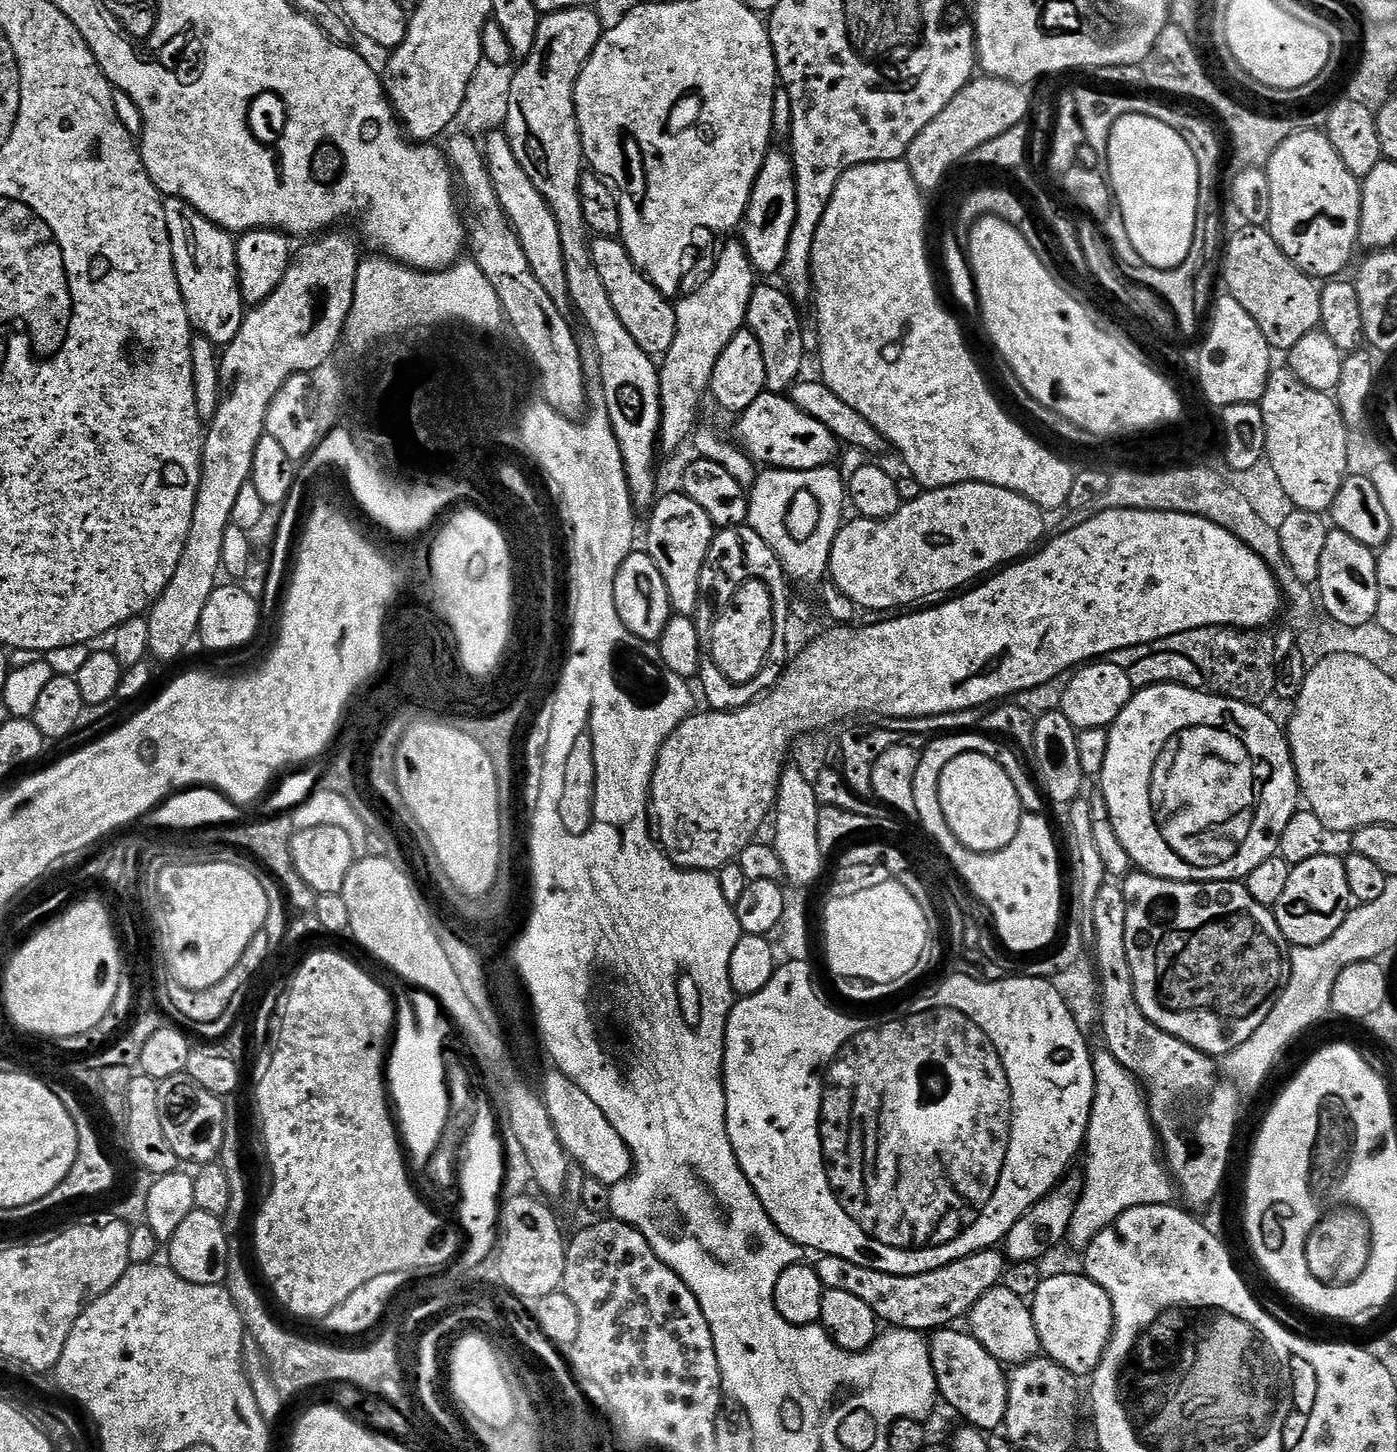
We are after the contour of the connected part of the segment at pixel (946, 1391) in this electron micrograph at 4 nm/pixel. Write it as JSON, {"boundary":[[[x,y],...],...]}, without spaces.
{"boundary":[[[937,1330],[931,1333],[928,1349],[934,1366],[937,1393],[961,1416],[965,1425],[979,1428],[985,1434],[999,1429],[1006,1418],[1006,1402],[1008,1401],[1008,1378],[1005,1365],[992,1357],[982,1345],[967,1331]]]}

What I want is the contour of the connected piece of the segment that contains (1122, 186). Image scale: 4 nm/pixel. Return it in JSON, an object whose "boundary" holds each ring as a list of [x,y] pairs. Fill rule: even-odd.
{"boundary":[[[1143,112],[1128,113],[1118,118],[1110,130],[1106,175],[1112,191],[1116,193],[1116,201],[1120,203],[1128,244],[1140,248],[1140,252],[1144,252],[1144,260],[1152,260],[1152,266],[1158,270],[1182,266],[1198,231],[1196,223],[1201,219],[1198,214],[1198,162],[1194,162],[1194,154],[1190,154],[1186,138],[1156,116],[1145,116]]]}

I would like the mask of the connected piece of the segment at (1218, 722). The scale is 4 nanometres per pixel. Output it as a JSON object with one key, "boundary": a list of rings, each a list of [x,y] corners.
{"boundary":[[[1159,684],[1153,688],[1133,691],[1128,707],[1122,710],[1122,714],[1118,714],[1118,718],[1108,728],[1110,746],[1106,746],[1106,766],[1102,766],[1102,774],[1098,777],[1098,792],[1110,810],[1118,840],[1122,842],[1122,846],[1126,846],[1126,854],[1130,854],[1133,865],[1139,871],[1149,872],[1163,880],[1243,881],[1252,873],[1254,866],[1262,866],[1266,858],[1279,853],[1282,830],[1286,830],[1286,822],[1290,822],[1290,818],[1298,811],[1302,797],[1285,729],[1281,721],[1279,724],[1270,713],[1263,712],[1264,710],[1255,704],[1231,700],[1208,690],[1184,688],[1180,684]]]}

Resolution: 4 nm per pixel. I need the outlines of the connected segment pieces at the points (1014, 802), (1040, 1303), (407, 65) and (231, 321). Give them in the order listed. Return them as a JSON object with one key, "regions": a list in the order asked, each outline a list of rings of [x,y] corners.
{"regions":[[[[961,751],[960,756],[954,758],[950,766],[946,766],[946,771],[942,773],[942,782],[938,786],[938,798],[942,798],[942,814],[962,846],[975,852],[997,852],[1014,842],[1014,834],[1018,834],[1018,822],[1022,815],[1018,790],[1006,770],[983,751]]],[[[1060,1272],[1057,1276],[1045,1275],[1030,1298],[1030,1307],[1043,1355],[1070,1370],[1077,1378],[1091,1377],[1102,1362],[1114,1326],[1114,1306],[1106,1290],[1083,1274],[1075,1276],[1072,1272]]],[[[487,11],[411,13],[407,38],[389,55],[382,83],[396,119],[413,141],[435,141],[456,124],[467,86],[483,60],[482,27],[489,18]]],[[[165,199],[166,226],[170,230],[170,246],[174,254],[174,270],[178,274],[178,286],[182,290],[182,302],[186,302],[186,314],[193,329],[200,332],[212,344],[226,346],[238,338],[242,322],[246,315],[246,305],[238,282],[238,258],[236,257],[236,240],[233,233],[219,228],[210,218],[198,214],[194,206],[181,200]]]]}

